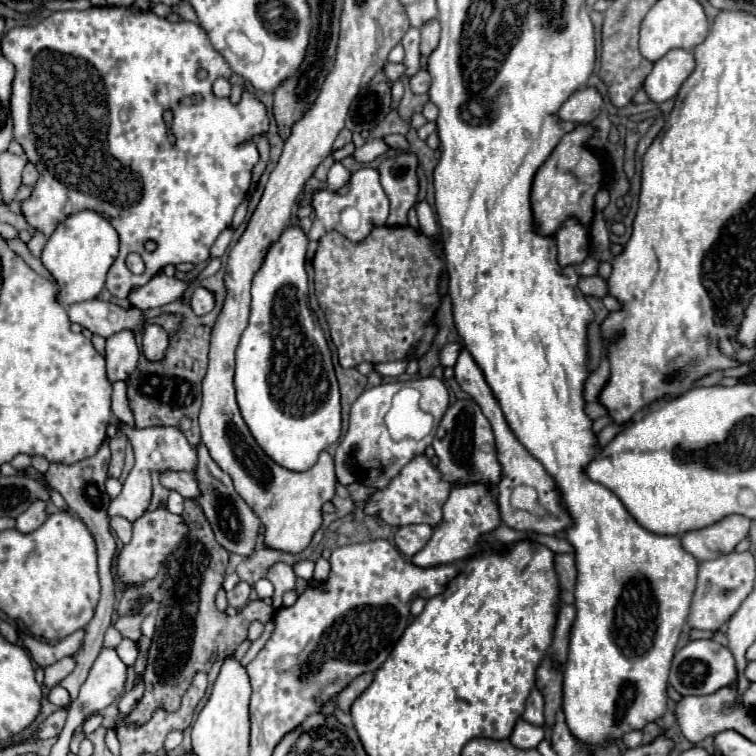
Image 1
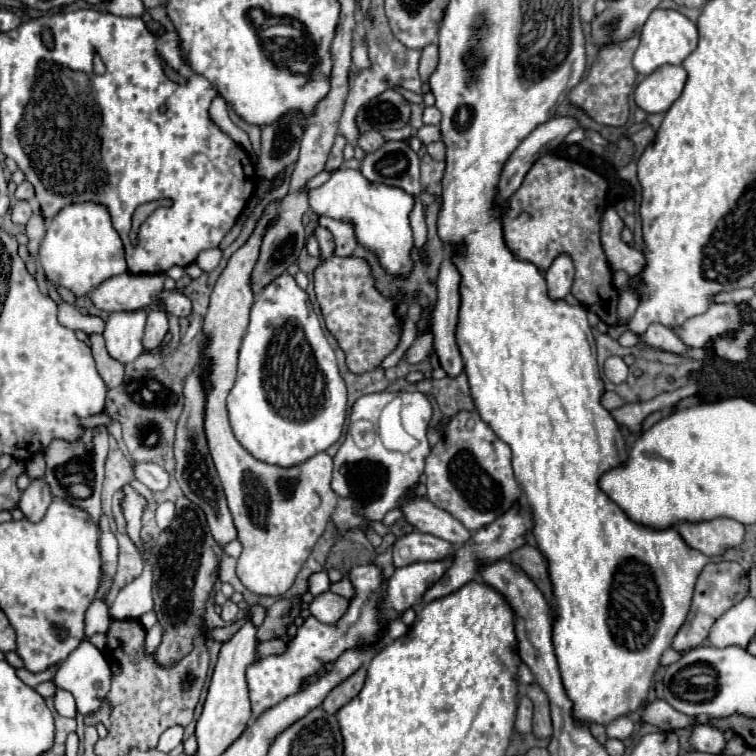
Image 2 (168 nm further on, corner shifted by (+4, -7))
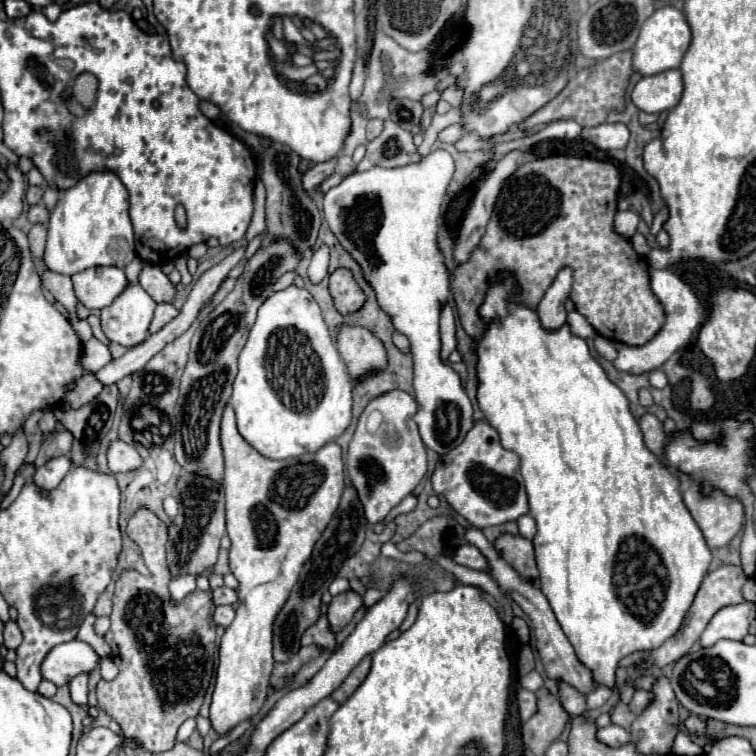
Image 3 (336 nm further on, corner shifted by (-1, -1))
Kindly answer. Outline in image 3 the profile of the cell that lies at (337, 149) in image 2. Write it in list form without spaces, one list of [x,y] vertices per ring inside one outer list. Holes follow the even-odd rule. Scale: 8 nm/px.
[[[326,161],[326,163],[314,165],[310,171],[306,171],[306,173],[304,173],[304,187],[306,187],[306,191],[314,189],[314,187],[320,185],[326,177],[330,177],[330,175],[334,173],[334,165],[336,165],[336,161]]]

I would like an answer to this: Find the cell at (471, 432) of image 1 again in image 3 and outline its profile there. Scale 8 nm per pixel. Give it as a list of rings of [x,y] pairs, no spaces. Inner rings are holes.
[[[478,421],[468,431],[462,445],[440,457],[432,473],[432,487],[474,527],[484,529],[490,525],[502,525],[528,513],[528,497],[518,467],[518,455],[500,445],[496,429],[492,429],[486,421]]]

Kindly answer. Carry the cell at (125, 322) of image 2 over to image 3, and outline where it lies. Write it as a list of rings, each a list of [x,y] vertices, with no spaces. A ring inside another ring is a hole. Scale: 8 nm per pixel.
[[[134,259],[126,269],[126,279],[128,279],[128,285],[126,289],[116,297],[116,301],[110,305],[110,307],[104,307],[102,309],[102,331],[104,335],[114,341],[114,343],[120,343],[124,347],[134,347],[138,343],[142,343],[148,335],[148,325],[152,321],[152,313],[156,309],[156,301],[140,287],[138,283],[138,273],[140,273],[140,261]]]

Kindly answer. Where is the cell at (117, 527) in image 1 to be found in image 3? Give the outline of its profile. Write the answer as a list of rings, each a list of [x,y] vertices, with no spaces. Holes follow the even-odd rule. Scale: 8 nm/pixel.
[[[138,509],[136,515],[128,521],[126,527],[132,541],[136,541],[142,549],[144,559],[150,559],[152,575],[142,576],[137,571],[126,570],[116,581],[114,591],[114,611],[110,615],[110,629],[104,635],[106,643],[112,647],[112,661],[118,667],[118,677],[114,681],[100,681],[98,683],[98,707],[108,713],[124,731],[126,737],[138,741],[142,749],[148,753],[164,753],[170,751],[176,745],[176,733],[178,727],[188,719],[196,717],[204,695],[214,671],[214,639],[216,639],[216,625],[212,621],[214,615],[214,603],[212,603],[212,591],[200,591],[194,589],[188,593],[182,601],[172,603],[168,583],[172,579],[168,563],[166,563],[166,529],[162,527],[160,519],[148,511]]]

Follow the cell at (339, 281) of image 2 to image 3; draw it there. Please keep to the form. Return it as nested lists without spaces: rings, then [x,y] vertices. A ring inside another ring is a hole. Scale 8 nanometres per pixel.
[[[338,269],[336,273],[330,275],[330,293],[334,297],[336,309],[342,315],[360,309],[364,303],[364,293],[356,285],[356,281],[348,269]]]

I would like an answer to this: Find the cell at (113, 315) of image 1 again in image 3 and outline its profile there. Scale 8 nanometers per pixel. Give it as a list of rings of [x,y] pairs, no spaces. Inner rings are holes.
[[[50,269],[44,271],[42,275],[42,285],[56,297],[58,303],[62,303],[68,313],[72,315],[72,321],[76,321],[76,305],[78,305],[78,299],[74,295],[74,289],[72,289],[72,281],[68,275],[60,275],[60,273],[52,273]]]

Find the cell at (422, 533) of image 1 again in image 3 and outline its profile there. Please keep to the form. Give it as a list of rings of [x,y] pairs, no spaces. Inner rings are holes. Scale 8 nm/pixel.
[[[474,545],[458,547],[456,553],[454,553],[454,561],[458,565],[464,565],[464,567],[470,567],[470,569],[476,569],[476,571],[488,571],[486,557]]]

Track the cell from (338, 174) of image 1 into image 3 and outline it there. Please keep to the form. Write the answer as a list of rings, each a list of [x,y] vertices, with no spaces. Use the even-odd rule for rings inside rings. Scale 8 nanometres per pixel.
[[[434,149],[412,165],[396,169],[372,167],[368,171],[354,173],[324,195],[324,215],[330,231],[350,253],[350,257],[362,267],[364,279],[374,289],[376,301],[390,317],[394,329],[406,335],[410,341],[410,353],[414,359],[414,399],[418,403],[414,421],[418,423],[424,445],[440,457],[460,445],[460,441],[464,441],[464,433],[468,433],[468,429],[474,425],[472,403],[460,383],[460,377],[440,357],[440,311],[450,299],[450,273],[438,247],[438,229],[442,223],[442,205],[447,205],[451,200],[447,189],[452,175],[452,155],[446,149]]]

